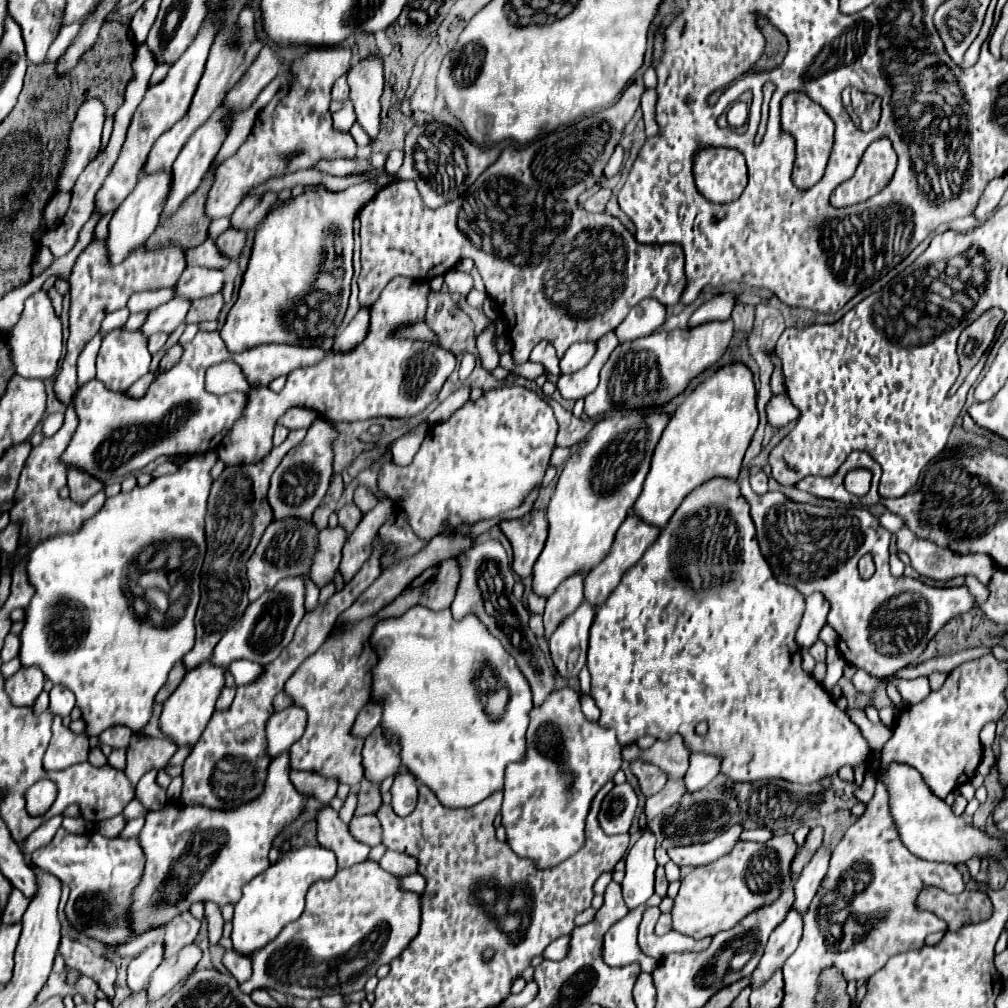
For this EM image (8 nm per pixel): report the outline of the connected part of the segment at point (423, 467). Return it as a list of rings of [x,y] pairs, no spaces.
[[[502,386],[482,394],[476,402],[466,402],[458,408],[446,422],[434,424],[414,456],[410,466],[396,466],[392,462],[384,464],[380,470],[380,492],[390,496],[398,508],[408,512],[408,520],[416,534],[424,540],[434,538],[442,530],[442,522],[478,522],[496,518],[502,512],[520,508],[528,494],[542,484],[556,440],[556,418],[546,400],[524,386]]]

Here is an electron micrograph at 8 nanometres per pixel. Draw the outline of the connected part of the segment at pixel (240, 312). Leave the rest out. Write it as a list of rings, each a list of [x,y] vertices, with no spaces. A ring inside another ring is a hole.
[[[370,182],[350,186],[344,192],[306,188],[296,198],[276,202],[276,206],[258,224],[260,228],[254,236],[252,254],[238,298],[220,330],[230,352],[244,352],[246,348],[260,344],[316,344],[318,338],[328,334],[324,320],[330,320],[336,326],[341,324],[354,274],[354,220],[362,206],[372,200],[376,190],[378,188]],[[328,222],[332,222],[332,226],[340,226],[344,242],[340,242],[340,250],[328,250],[324,256],[324,230],[328,230]],[[308,292],[314,292],[316,296],[306,296]],[[334,304],[337,314],[330,312],[334,310]]]

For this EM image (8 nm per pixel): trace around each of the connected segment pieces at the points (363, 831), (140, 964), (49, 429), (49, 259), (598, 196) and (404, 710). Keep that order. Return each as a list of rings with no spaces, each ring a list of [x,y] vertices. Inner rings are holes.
[[[360,816],[360,818],[352,818],[350,834],[354,838],[356,836],[356,840],[363,841],[370,847],[374,847],[381,843],[382,826],[380,826],[376,816]]]
[[[154,942],[130,962],[130,966],[128,966],[128,986],[130,986],[132,992],[144,990],[144,986],[150,980],[150,974],[162,962],[162,952],[164,952],[162,942]]]
[[[62,412],[46,416],[44,422],[42,422],[42,432],[44,432],[44,436],[52,436],[52,434],[56,434],[56,432],[60,430],[60,426],[62,426],[62,420],[64,420],[64,414],[62,414]]]
[[[40,250],[36,254],[36,258],[34,258],[34,264],[32,264],[32,278],[44,274],[54,264],[54,260],[56,258],[54,258],[54,254],[50,250]]]
[[[607,188],[600,190],[592,195],[584,204],[584,209],[592,213],[601,213],[605,211],[606,204],[612,196],[612,191]]]
[[[412,606],[402,616],[378,620],[374,632],[370,634],[370,646],[378,654],[378,662],[370,668],[370,700],[380,702],[384,708],[384,718],[380,722],[382,732],[386,738],[396,740],[400,746],[400,760],[416,776],[416,780],[426,784],[448,808],[474,806],[476,802],[488,798],[488,794],[500,790],[504,784],[506,764],[524,756],[528,710],[532,708],[530,684],[500,640],[488,632],[476,614],[454,620],[450,608],[434,612],[426,606]],[[484,664],[498,672],[498,678],[506,684],[510,694],[498,720],[488,718],[476,696],[474,674]]]

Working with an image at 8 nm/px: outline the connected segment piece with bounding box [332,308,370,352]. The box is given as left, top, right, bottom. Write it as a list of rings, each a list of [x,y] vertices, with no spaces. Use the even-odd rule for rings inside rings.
[[[360,308],[360,312],[352,318],[352,322],[334,340],[332,350],[334,352],[350,352],[352,348],[356,348],[366,338],[368,326],[370,326],[370,312],[368,312],[368,308]]]

